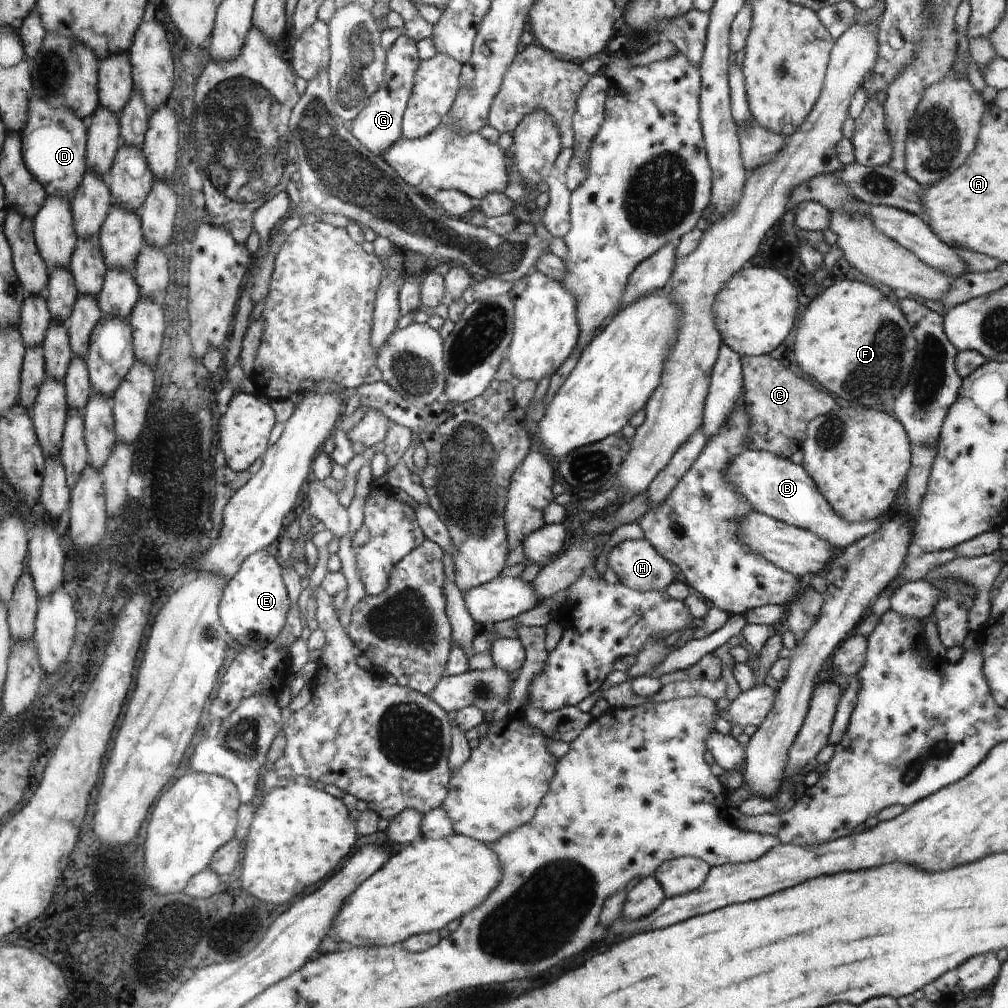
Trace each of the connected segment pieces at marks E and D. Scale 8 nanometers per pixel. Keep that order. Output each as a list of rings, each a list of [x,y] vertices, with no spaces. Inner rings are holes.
[[[267,551],[255,552],[245,560],[236,575],[229,578],[220,602],[221,623],[234,637],[235,648],[250,647],[259,651],[280,634],[290,608],[289,591],[282,582],[280,566]]]
[[[35,96],[30,103],[29,120],[21,132],[22,152],[26,152],[26,164],[34,172],[36,180],[47,187],[50,197],[72,197],[80,188],[88,172],[88,123],[70,109],[54,108],[44,99]]]

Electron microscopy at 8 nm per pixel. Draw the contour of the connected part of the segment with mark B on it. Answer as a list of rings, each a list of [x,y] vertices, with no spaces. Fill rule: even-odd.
[[[753,448],[741,452],[731,462],[728,476],[737,486],[737,491],[751,502],[756,512],[813,532],[836,550],[841,550],[867,534],[878,531],[881,526],[877,519],[859,523],[845,521],[833,511],[802,464],[796,464],[792,459],[773,452],[757,451]]]

